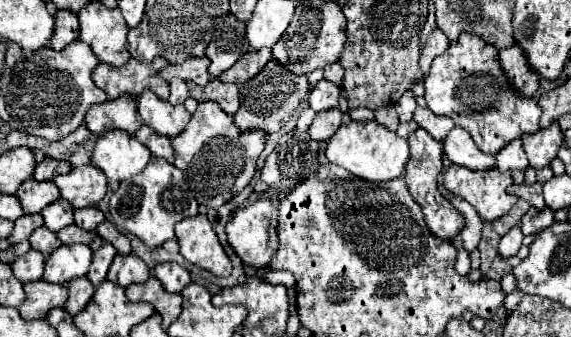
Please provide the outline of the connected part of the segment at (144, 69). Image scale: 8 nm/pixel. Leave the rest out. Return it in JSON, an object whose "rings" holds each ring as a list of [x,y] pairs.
{"rings":[[[133,57],[123,67],[113,67],[107,63],[99,63],[93,71],[93,81],[97,87],[105,89],[109,99],[117,99],[121,95],[139,97],[145,89],[153,89],[161,99],[169,97],[169,83],[157,77],[157,71],[151,63],[139,63]]]}

